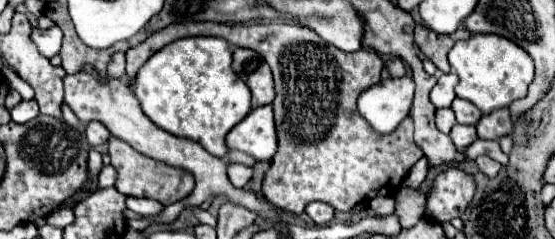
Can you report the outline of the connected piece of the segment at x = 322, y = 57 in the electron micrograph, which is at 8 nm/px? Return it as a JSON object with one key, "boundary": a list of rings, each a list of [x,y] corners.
{"boundary":[[[195,21],[195,23],[171,23],[171,27],[165,27],[153,35],[149,35],[143,43],[137,47],[131,47],[127,51],[127,75],[135,75],[137,69],[161,47],[165,47],[171,41],[193,37],[193,35],[213,35],[223,37],[231,45],[241,47],[249,45],[249,49],[257,51],[271,67],[273,81],[275,81],[275,127],[279,135],[279,151],[275,153],[269,171],[263,179],[263,195],[269,203],[277,205],[283,211],[301,215],[313,199],[323,199],[335,210],[353,211],[355,205],[363,201],[371,201],[375,197],[387,197],[395,195],[401,187],[405,175],[409,169],[417,163],[419,157],[423,157],[421,147],[413,141],[413,123],[411,117],[403,119],[403,123],[389,135],[375,133],[369,123],[359,115],[357,111],[357,97],[363,89],[379,83],[383,61],[377,53],[367,51],[339,51],[337,47],[331,47],[329,43],[323,43],[315,31],[303,25],[295,23],[271,23],[271,25],[225,25],[225,23],[211,23],[211,21]]]}

